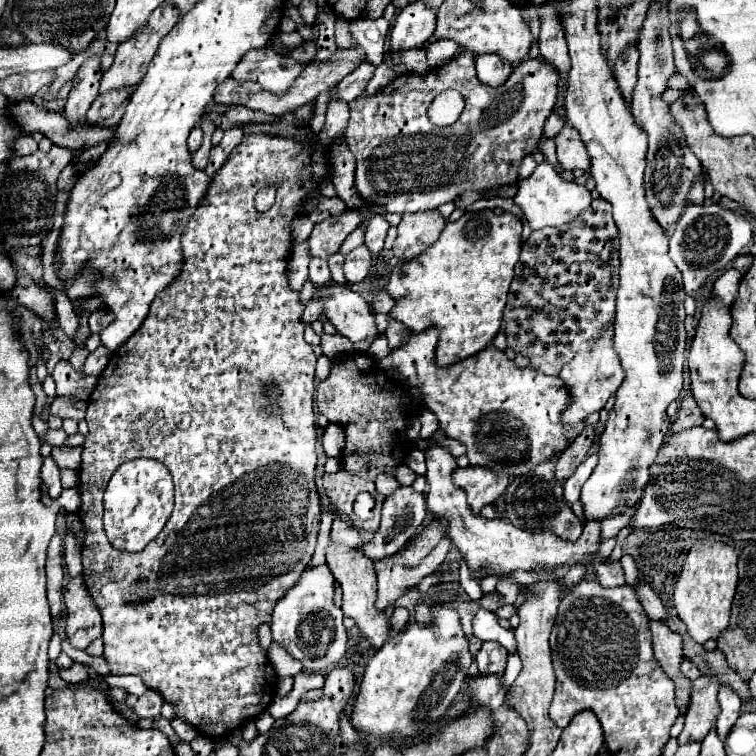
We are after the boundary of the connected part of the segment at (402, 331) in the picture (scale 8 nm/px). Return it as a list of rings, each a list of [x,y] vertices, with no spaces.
[[[389,316],[389,324],[387,324],[387,330],[385,330],[385,336],[387,336],[389,346],[391,346],[393,350],[399,348],[399,346],[403,346],[403,344],[407,342],[409,332],[411,332],[411,330],[409,330],[405,324],[401,324],[401,322],[397,322],[395,318]]]

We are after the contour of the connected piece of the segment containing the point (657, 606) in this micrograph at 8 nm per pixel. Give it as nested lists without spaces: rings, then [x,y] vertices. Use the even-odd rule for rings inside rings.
[[[641,578],[641,582],[639,582],[639,588],[635,588],[637,590],[637,594],[641,596],[641,602],[643,602],[643,608],[645,608],[645,612],[649,614],[649,618],[653,618],[653,620],[657,620],[657,622],[665,622],[667,620],[667,610],[665,610],[665,606],[661,604],[661,600],[659,600],[659,596],[649,588],[649,584]]]

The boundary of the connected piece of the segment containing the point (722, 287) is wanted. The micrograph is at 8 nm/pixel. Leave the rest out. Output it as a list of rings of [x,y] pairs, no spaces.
[[[729,268],[725,274],[721,274],[713,286],[713,294],[717,294],[717,298],[721,302],[725,302],[725,306],[731,306],[737,298],[737,286],[741,280],[741,272],[735,268]]]

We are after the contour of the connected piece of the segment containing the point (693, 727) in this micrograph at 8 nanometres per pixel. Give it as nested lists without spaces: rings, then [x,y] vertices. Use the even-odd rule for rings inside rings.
[[[699,676],[691,688],[691,704],[685,716],[685,728],[677,738],[679,744],[701,742],[709,728],[717,722],[719,702],[717,702],[719,682],[715,676]]]

